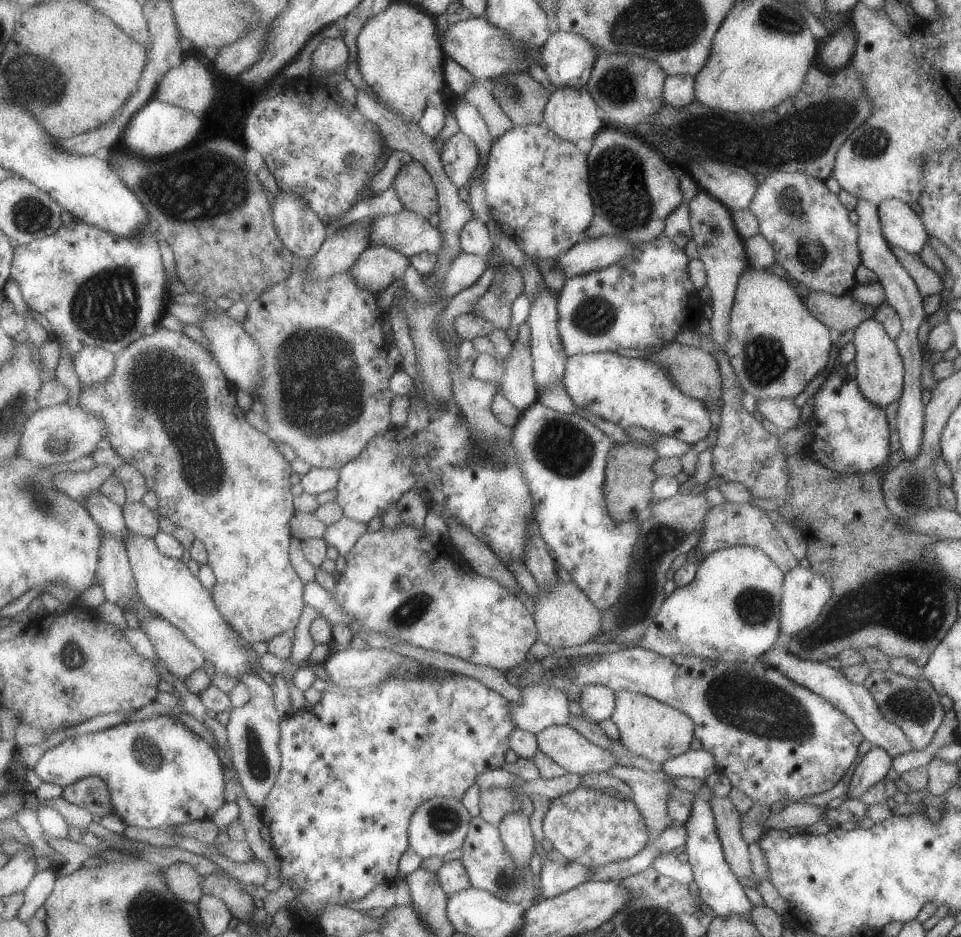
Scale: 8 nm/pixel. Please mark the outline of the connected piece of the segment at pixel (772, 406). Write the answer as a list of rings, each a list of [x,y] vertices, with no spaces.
[[[776,397],[758,400],[756,413],[773,422],[779,430],[787,431],[798,424],[801,409],[794,405],[794,399]]]

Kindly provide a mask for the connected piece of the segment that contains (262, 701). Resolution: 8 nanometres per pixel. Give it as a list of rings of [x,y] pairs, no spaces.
[[[248,673],[242,675],[241,680],[248,686],[252,697],[248,704],[234,708],[231,720],[227,724],[232,764],[246,796],[250,797],[254,806],[264,810],[283,771],[281,738],[284,717],[278,712],[274,688],[264,678],[255,673]]]

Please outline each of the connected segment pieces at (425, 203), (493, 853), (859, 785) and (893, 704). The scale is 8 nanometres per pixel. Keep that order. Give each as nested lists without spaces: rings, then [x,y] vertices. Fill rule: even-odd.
[[[414,161],[400,173],[397,189],[411,211],[424,215],[426,218],[440,214],[440,193],[435,177],[425,164]]]
[[[482,815],[473,818],[470,834],[462,849],[464,851],[462,860],[468,867],[473,886],[489,890],[502,900],[517,905],[526,902],[526,900],[536,902],[538,898],[546,899],[543,879],[538,880],[531,867],[521,867],[517,863],[507,848],[501,827],[492,824]]]
[[[872,746],[858,764],[847,786],[845,798],[860,800],[871,786],[883,780],[892,761],[893,758],[883,748]]]
[[[892,670],[872,671],[863,682],[865,689],[874,697],[883,717],[900,727],[910,739],[913,750],[922,750],[933,742],[935,732],[945,717],[941,696],[926,678],[913,679],[896,674]]]

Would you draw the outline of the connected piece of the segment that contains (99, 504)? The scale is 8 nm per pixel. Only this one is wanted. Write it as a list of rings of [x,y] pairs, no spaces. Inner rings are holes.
[[[96,491],[85,500],[85,505],[99,521],[106,533],[125,539],[130,528],[125,515],[125,508],[112,500],[104,491]]]

